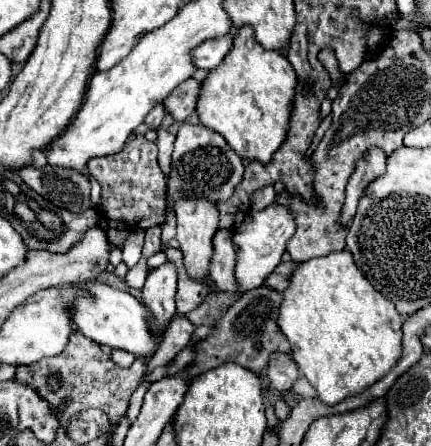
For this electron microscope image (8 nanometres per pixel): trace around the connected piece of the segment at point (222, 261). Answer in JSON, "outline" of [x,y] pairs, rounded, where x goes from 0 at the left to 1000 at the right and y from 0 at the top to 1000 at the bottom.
{"outline":[[[503,516],[494,534],[494,583],[490,583],[490,628],[508,650],[522,655],[550,655],[550,628],[545,628],[545,552],[536,538],[531,516]]]}

